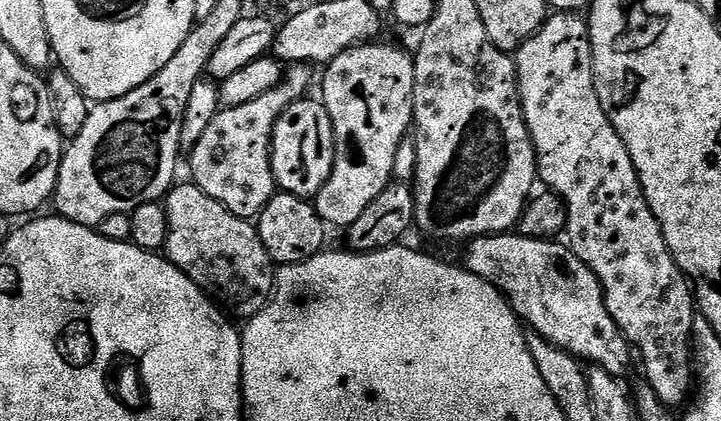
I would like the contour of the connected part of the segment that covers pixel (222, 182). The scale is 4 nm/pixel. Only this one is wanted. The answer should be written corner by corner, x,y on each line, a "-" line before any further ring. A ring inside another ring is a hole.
307,64
291,65
291,67
283,73
280,85
277,86
277,88
266,90
266,94
262,94
262,98
254,98
254,102
246,102
246,106
234,106
233,108
221,107
217,116
212,122
210,122
210,126
207,127
206,134
203,134
202,138
198,139
197,144
192,147
190,151
190,157
192,157
191,179
206,194
210,194
210,198
214,198
218,202
222,202
222,206
226,206
236,216
242,216
245,218
259,217
260,212
270,202
270,198
276,195
278,189
276,187
276,179
272,173
272,135
276,129
276,119
278,119
278,117
280,117
295,100
303,100
309,95
308,87
312,84
311,71
313,72
313,69

